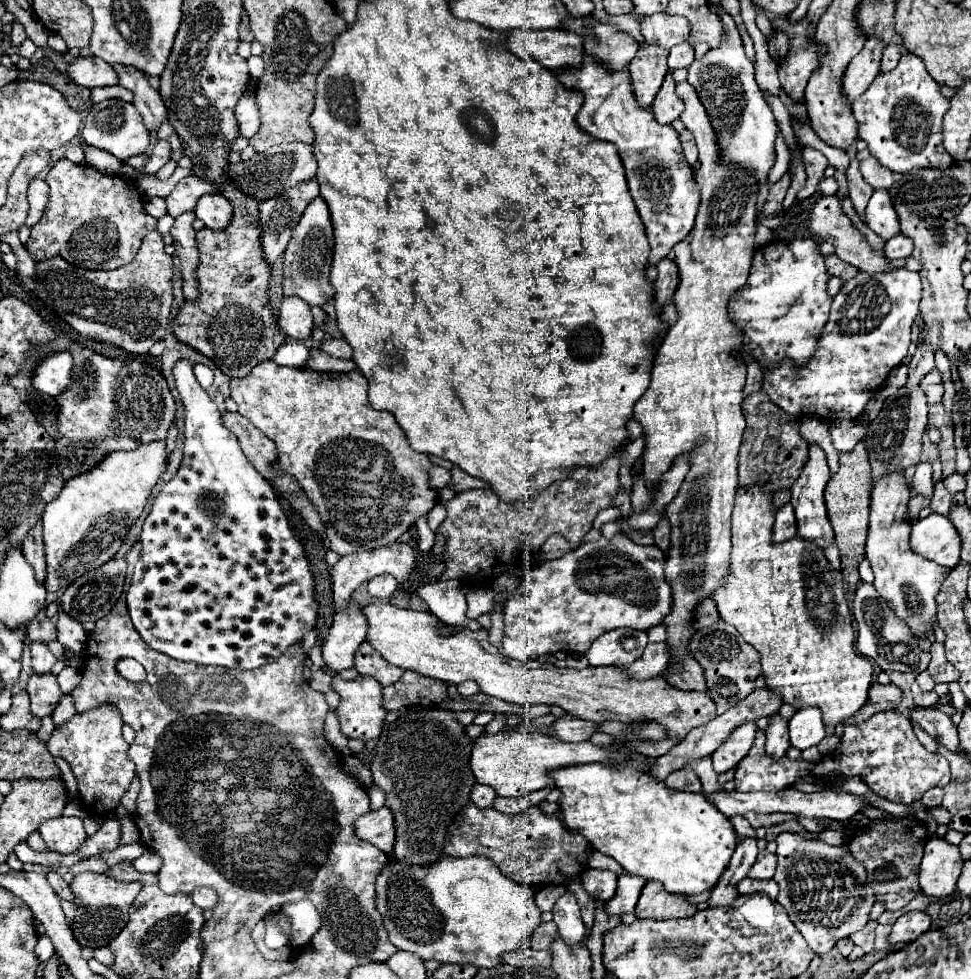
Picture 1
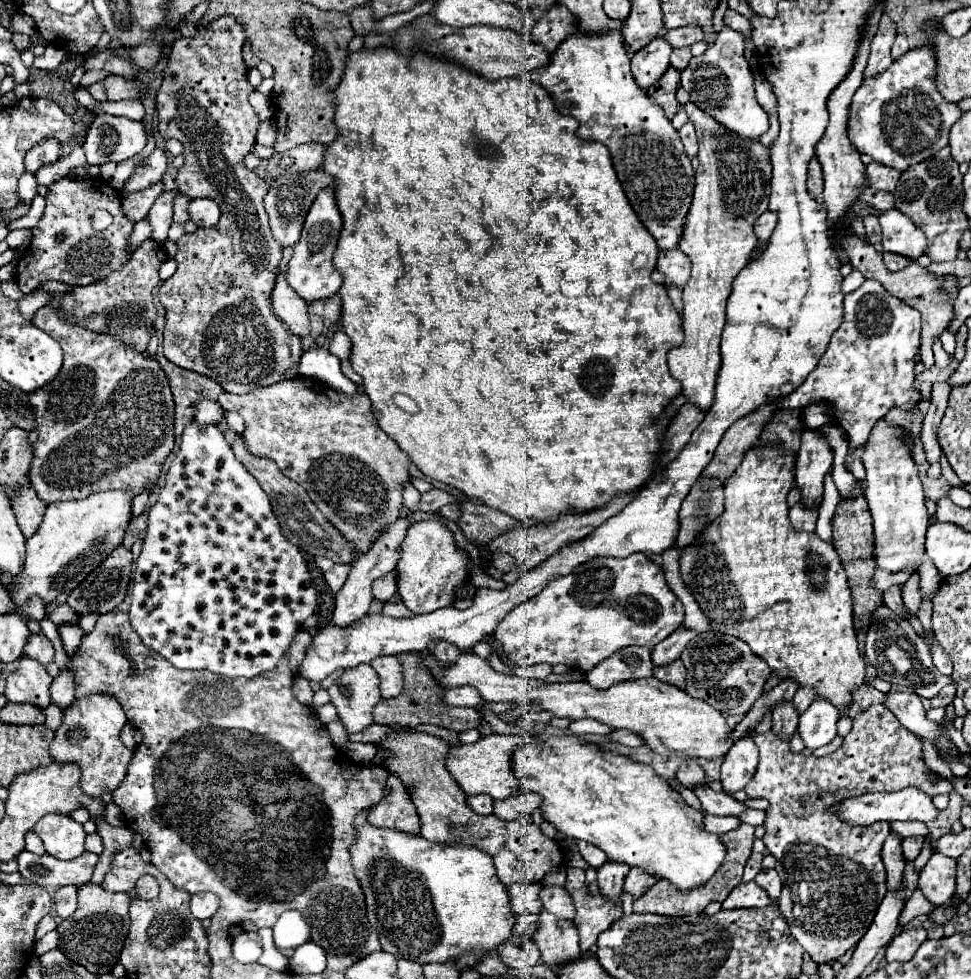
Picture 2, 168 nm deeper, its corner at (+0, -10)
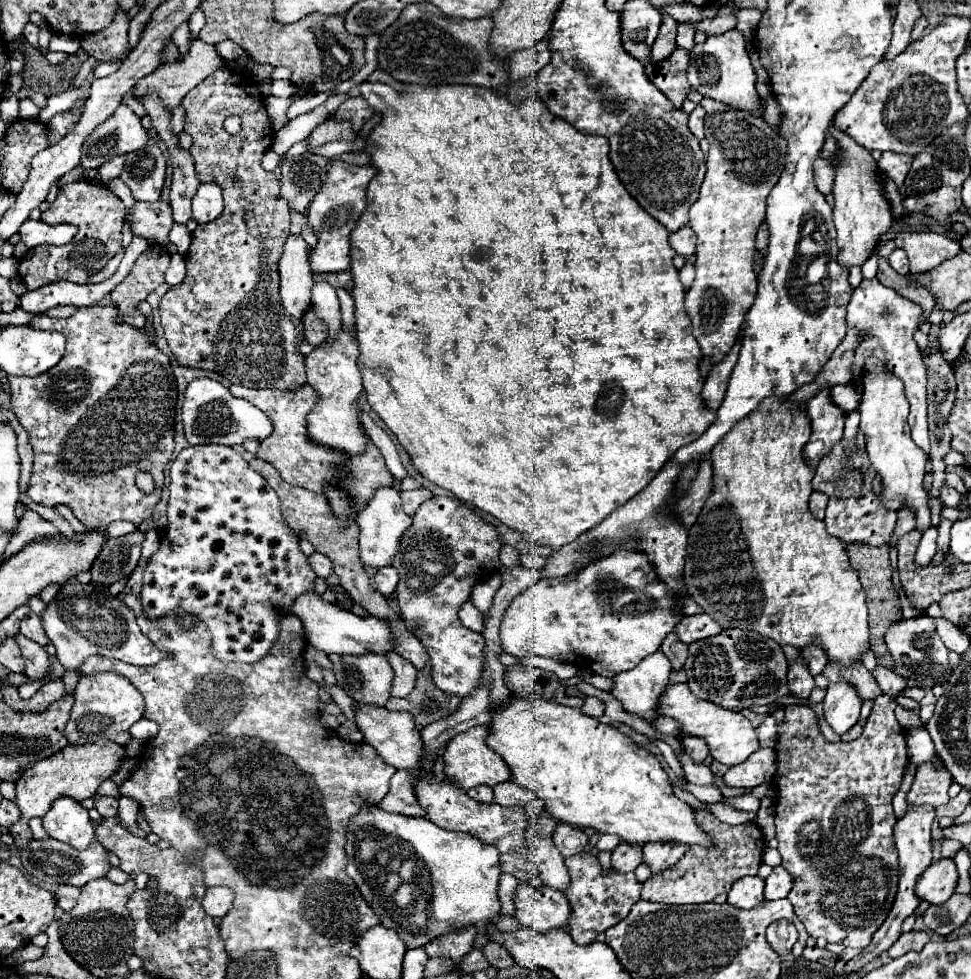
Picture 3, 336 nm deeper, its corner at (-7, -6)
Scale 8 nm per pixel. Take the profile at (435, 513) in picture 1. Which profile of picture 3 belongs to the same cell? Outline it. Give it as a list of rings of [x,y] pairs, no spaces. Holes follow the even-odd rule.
[[[434,496],[416,510],[412,518],[412,526],[404,532],[404,538],[400,538],[398,552],[392,558],[392,566],[400,574],[400,582],[396,588],[400,618],[406,622],[408,628],[416,630],[414,636],[424,644],[426,652],[430,654],[434,684],[440,690],[448,694],[456,694],[460,698],[468,696],[480,682],[480,672],[484,662],[482,660],[484,638],[482,634],[472,632],[460,624],[458,610],[470,598],[472,588],[482,578],[484,568],[500,568],[500,560],[498,560],[500,548],[502,548],[502,536],[496,532],[492,524],[482,520],[474,510],[470,510],[468,506],[464,506],[454,498]]]

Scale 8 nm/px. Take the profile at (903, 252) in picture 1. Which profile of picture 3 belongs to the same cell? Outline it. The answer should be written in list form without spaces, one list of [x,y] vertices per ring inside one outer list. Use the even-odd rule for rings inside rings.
[[[894,250],[892,254],[890,254],[890,258],[888,258],[888,262],[890,262],[890,266],[898,272],[898,274],[908,274],[908,256],[904,254],[904,250]]]

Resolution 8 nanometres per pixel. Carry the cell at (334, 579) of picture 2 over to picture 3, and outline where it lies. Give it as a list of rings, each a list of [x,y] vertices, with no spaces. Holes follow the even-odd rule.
[[[318,552],[310,554],[310,556],[308,556],[308,564],[312,566],[312,570],[314,570],[320,578],[326,578],[326,576],[332,574],[332,562],[328,562],[328,558],[326,558],[324,554],[318,554]]]

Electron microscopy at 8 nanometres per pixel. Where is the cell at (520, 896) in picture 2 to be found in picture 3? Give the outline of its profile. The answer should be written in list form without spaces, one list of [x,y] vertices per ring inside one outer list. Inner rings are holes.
[[[500,874],[500,886],[498,886],[498,894],[500,894],[500,906],[502,906],[502,916],[512,916],[514,912],[514,904],[512,904],[512,894],[514,888],[518,886],[518,880],[514,876],[508,874]]]

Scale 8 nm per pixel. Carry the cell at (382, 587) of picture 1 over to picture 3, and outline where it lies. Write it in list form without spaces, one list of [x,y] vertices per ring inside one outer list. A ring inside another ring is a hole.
[[[384,566],[384,570],[376,570],[374,574],[374,584],[376,588],[388,598],[394,594],[396,584],[398,584],[398,572],[394,566]]]

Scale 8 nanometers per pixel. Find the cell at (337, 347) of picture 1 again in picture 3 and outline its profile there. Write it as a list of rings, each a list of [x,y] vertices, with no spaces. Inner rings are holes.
[[[336,288],[336,294],[340,300],[340,308],[342,308],[342,324],[352,328],[354,326],[354,298],[344,288]]]

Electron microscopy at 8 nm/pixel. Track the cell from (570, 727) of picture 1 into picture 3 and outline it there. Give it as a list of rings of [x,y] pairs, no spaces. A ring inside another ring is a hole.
[[[658,718],[656,722],[652,722],[652,726],[662,732],[662,734],[670,734],[670,736],[680,736],[680,726],[676,726],[674,718]]]

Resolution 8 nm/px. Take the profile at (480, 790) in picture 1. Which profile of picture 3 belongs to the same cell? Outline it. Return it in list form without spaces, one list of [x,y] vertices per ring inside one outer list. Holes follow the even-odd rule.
[[[476,786],[476,788],[468,790],[466,794],[468,794],[470,798],[474,798],[476,802],[486,802],[486,804],[490,804],[490,802],[494,800],[494,796],[492,796],[492,788],[488,788],[488,786]]]

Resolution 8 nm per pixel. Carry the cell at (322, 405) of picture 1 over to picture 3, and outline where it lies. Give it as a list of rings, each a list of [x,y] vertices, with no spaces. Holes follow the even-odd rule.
[[[240,384],[230,386],[230,392],[234,396],[240,396],[248,402],[252,402],[254,406],[258,406],[274,424],[274,432],[272,436],[268,436],[266,440],[260,442],[260,450],[258,450],[258,458],[276,466],[276,470],[280,472],[282,480],[312,492],[322,492],[324,484],[336,484],[336,486],[344,486],[344,490],[354,498],[354,506],[358,510],[362,510],[368,504],[368,498],[372,498],[374,490],[378,486],[392,486],[394,478],[388,472],[384,458],[380,454],[380,450],[368,442],[368,448],[362,456],[350,458],[346,454],[338,454],[336,450],[326,450],[320,444],[314,444],[308,440],[306,436],[306,414],[312,410],[312,406],[316,404],[316,392],[312,386],[304,386],[296,392],[282,392],[282,390],[248,390]]]

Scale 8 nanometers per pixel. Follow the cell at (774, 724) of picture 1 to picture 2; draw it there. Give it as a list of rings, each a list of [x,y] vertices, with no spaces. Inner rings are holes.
[[[787,702],[787,704],[777,704],[775,710],[773,710],[773,734],[777,734],[781,740],[791,740],[795,730],[797,730],[797,720],[799,720],[799,714],[795,712],[793,704]]]

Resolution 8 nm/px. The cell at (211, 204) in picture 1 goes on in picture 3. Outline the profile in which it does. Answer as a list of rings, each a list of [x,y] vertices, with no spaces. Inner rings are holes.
[[[200,184],[192,198],[192,218],[202,222],[212,222],[222,212],[222,188],[218,184]]]

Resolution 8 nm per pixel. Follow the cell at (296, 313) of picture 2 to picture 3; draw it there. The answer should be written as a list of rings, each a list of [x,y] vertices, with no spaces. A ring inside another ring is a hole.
[[[288,236],[278,260],[282,304],[290,316],[300,320],[310,306],[314,276],[308,264],[308,246],[302,236]]]

